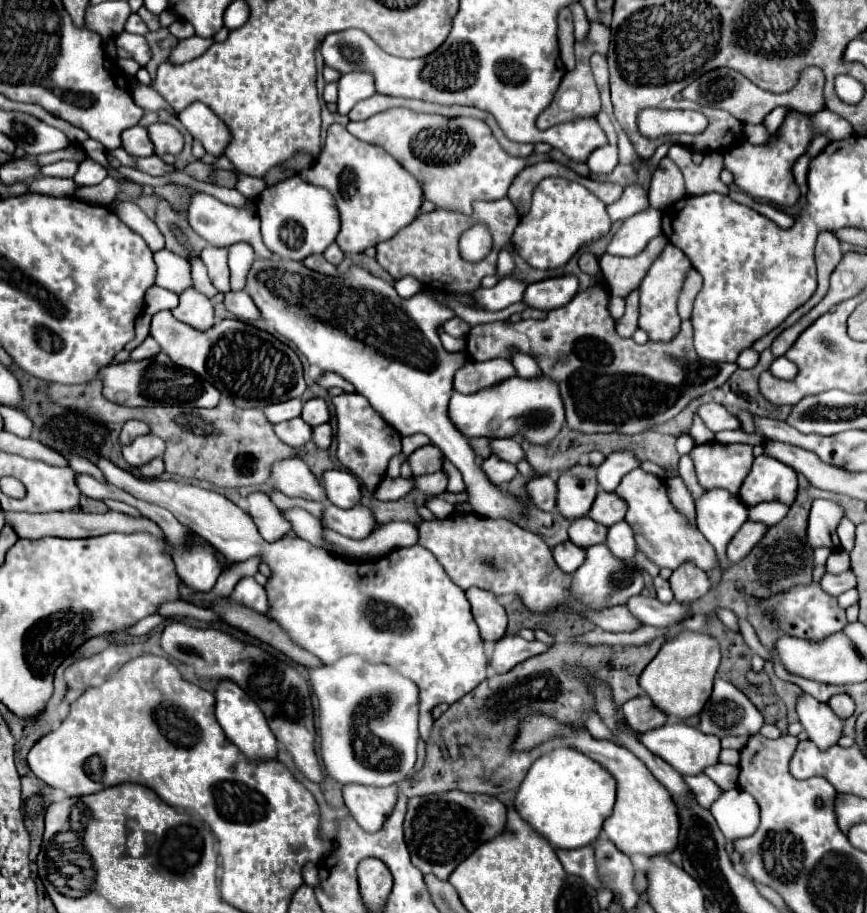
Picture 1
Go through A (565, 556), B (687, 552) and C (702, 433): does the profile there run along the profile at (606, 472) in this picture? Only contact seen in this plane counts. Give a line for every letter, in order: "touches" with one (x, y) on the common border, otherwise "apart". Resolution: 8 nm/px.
A: apart
B: touches (623, 475)
C: apart

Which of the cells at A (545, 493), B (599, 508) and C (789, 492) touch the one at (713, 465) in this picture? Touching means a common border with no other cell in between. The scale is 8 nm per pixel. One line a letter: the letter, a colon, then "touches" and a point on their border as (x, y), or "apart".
A: apart
B: apart
C: touches (746, 476)

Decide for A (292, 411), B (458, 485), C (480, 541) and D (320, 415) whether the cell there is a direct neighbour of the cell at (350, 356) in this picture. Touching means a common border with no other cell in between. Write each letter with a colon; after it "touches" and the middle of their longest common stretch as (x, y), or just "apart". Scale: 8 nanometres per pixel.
A: apart
B: touches (457, 470)
C: touches (492, 517)
D: apart

